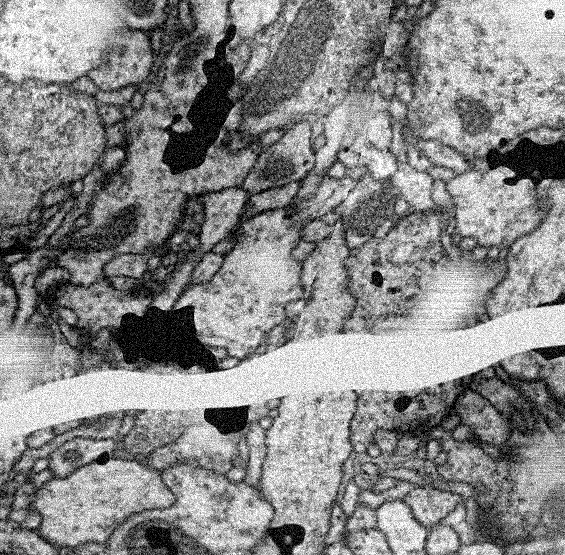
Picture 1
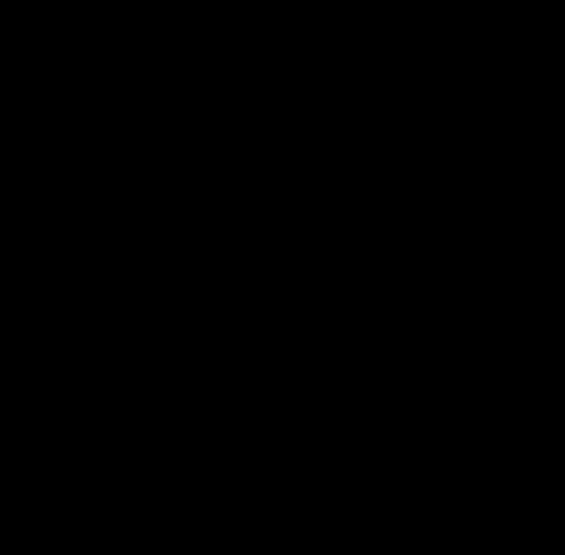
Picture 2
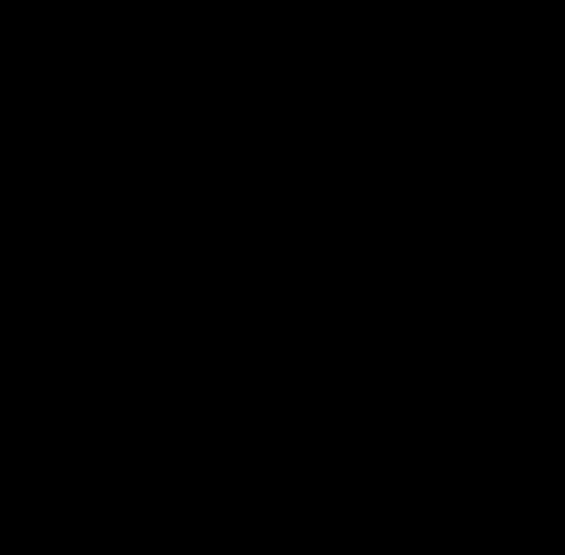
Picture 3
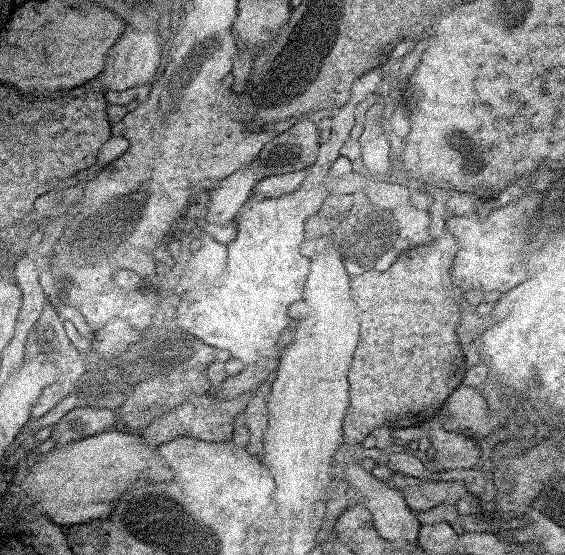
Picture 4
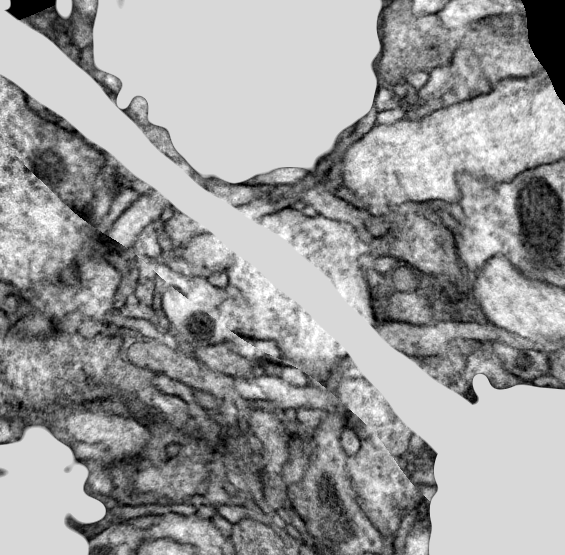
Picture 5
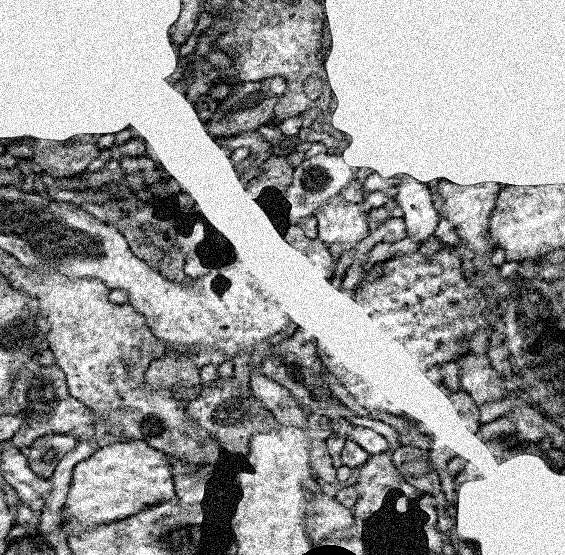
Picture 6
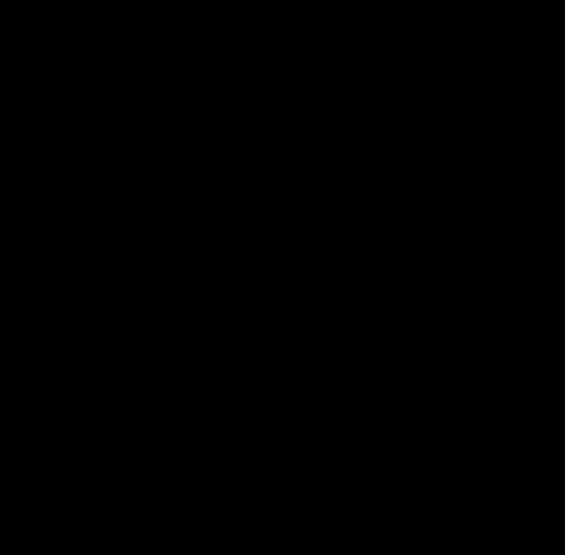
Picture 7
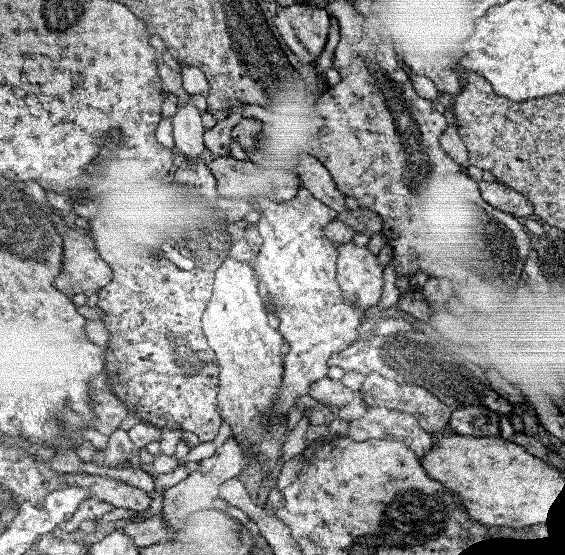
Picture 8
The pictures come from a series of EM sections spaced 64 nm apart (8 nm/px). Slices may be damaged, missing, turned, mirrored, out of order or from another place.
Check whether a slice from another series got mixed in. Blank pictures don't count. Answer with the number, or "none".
none

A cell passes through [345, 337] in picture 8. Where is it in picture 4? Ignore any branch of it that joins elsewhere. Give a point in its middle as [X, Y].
[245, 312]

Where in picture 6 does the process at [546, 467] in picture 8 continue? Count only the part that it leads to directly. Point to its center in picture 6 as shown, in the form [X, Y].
[122, 479]

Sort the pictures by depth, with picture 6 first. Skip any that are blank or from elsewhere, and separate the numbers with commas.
6, 5, 1, 4, 8

